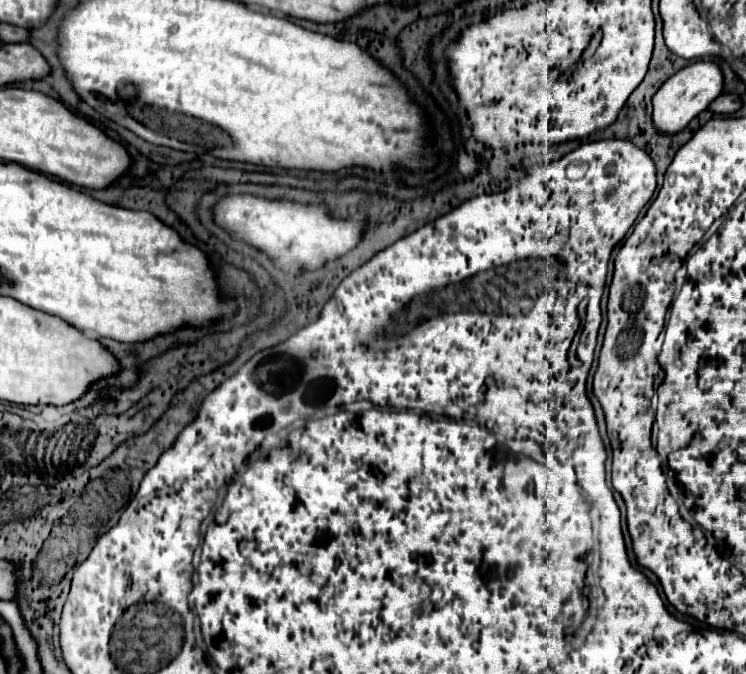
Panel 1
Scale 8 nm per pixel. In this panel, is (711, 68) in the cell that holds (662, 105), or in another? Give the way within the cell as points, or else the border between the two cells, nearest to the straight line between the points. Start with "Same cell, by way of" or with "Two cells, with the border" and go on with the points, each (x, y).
Same cell, by way of (679, 102)

